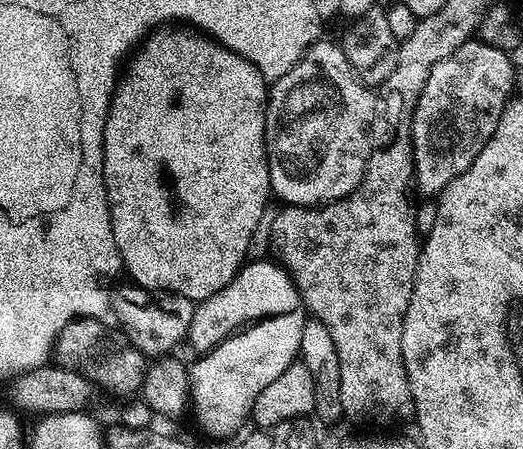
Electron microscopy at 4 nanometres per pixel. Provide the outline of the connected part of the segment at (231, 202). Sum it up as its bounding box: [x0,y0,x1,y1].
[104,34,272,300]

